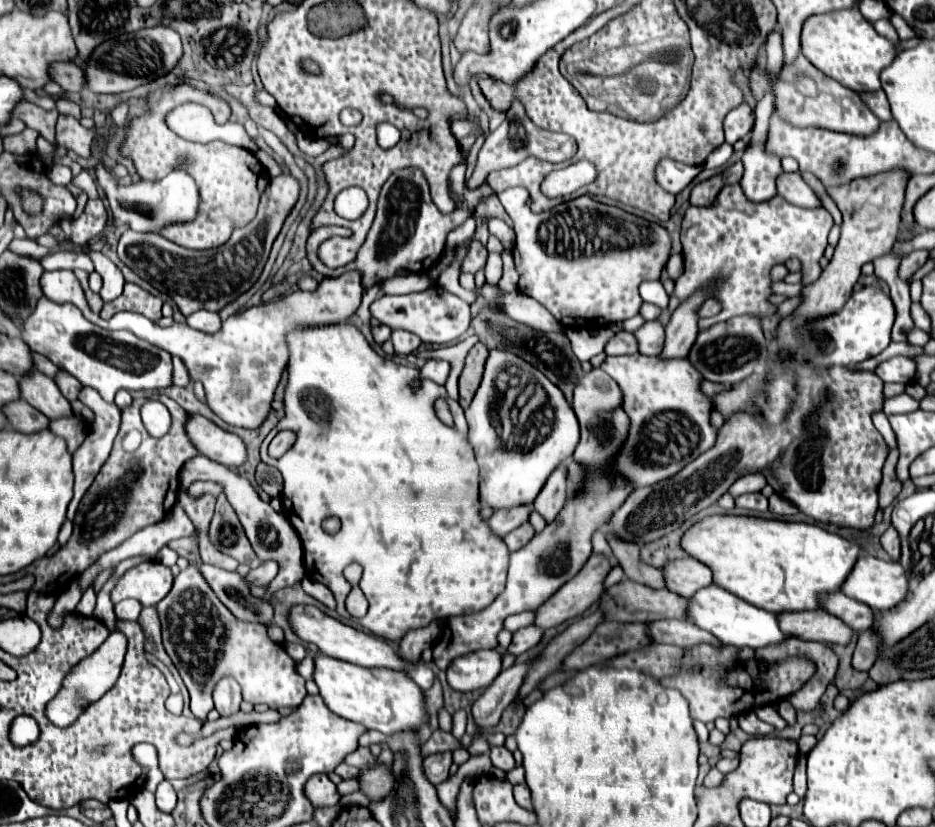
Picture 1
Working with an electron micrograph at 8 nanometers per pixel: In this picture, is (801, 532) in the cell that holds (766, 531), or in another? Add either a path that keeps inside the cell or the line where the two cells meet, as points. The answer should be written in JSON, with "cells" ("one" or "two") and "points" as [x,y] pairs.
{"cells":"one","points":[[774,539]]}

